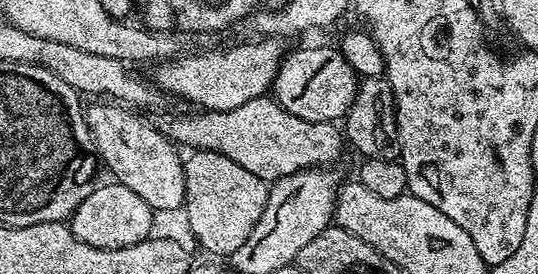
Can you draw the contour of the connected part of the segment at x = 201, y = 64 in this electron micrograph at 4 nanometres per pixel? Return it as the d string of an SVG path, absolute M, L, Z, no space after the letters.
M266 37L261 41L254 41L258 43L242 43L239 47L230 47L227 51L210 51L207 55L186 55L183 54L181 57L175 57L168 59L157 64L158 67L154 71L154 79L152 78L152 83L159 92L167 91L170 95L179 95L182 99L187 99L190 103L195 103L195 108L204 110L204 111L227 111L228 109L236 109L240 105L244 105L244 101L252 101L253 99L263 98L273 88L274 78L278 76L278 70L282 64L284 58L284 50L282 51L283 40L278 37Z

